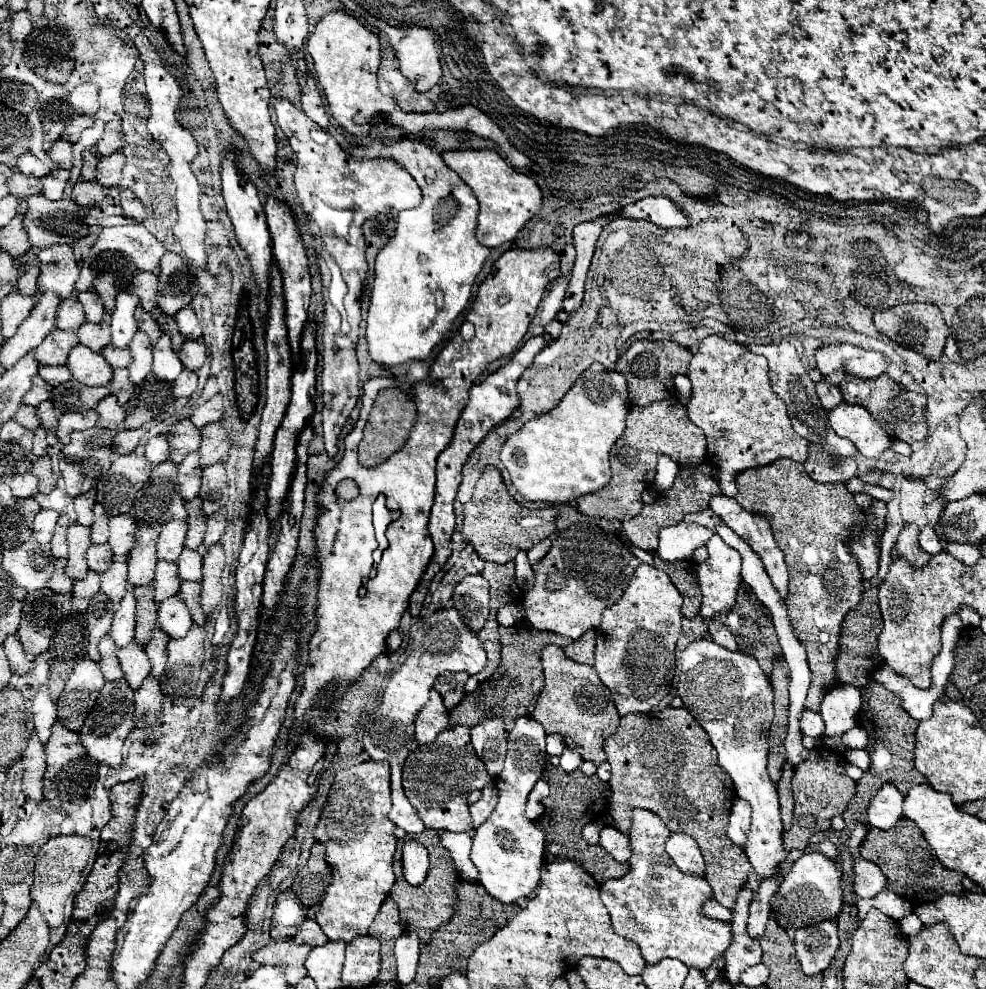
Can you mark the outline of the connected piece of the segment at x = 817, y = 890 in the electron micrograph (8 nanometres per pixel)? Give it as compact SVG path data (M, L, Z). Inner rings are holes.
M808 852L798 858L784 876L772 908L772 918L786 930L798 930L824 920L834 920L842 908L842 872L822 852Z

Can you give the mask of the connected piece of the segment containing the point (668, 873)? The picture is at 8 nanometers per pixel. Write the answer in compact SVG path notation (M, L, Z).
M636 808L628 835L632 847L628 860L630 872L622 880L602 884L600 898L608 908L614 932L636 942L648 964L676 958L686 966L706 970L730 946L732 926L702 916L702 904L710 900L712 888L706 878L692 878L674 868L674 862L664 850L668 836L670 830L654 812Z

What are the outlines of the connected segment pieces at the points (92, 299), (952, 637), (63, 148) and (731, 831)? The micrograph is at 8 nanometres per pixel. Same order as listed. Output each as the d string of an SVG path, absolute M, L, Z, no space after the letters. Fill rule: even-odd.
M92 290L78 292L78 300L84 306L88 322L102 322L102 318L104 318L104 306L102 306L102 300L100 300L100 296L96 292L92 292Z
M952 614L944 620L944 624L942 624L942 652L954 652L960 628L962 628L960 616Z
M66 140L54 142L54 146L52 146L52 150L48 154L50 154L54 166L58 166L58 168L72 168L74 156L72 156L72 144L70 142L66 142Z
M736 798L730 810L730 822L728 822L728 836L734 840L734 844L744 846L746 832L750 832L750 804L742 798Z

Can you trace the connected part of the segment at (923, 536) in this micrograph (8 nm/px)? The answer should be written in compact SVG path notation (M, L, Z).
M926 526L922 532L920 532L920 546L928 552L928 554L938 554L940 550L944 550L944 544L938 540L936 532L932 526Z

